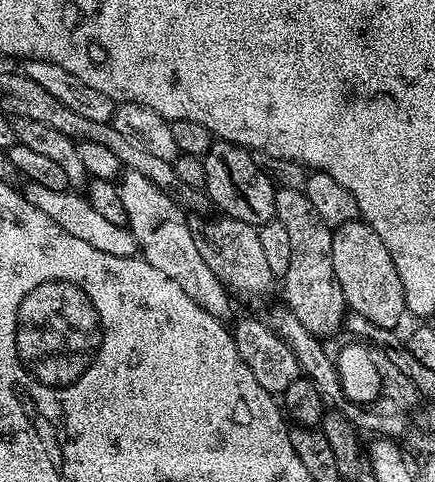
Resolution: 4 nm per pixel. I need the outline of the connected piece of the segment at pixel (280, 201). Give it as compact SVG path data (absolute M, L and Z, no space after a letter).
M280 189L275 191L275 215L279 222L289 227L289 271L281 278L283 285L283 297L287 308L301 319L305 331L309 331L314 337L327 339L330 333L342 330L345 325L345 314L348 312L347 300L343 297L341 287L337 283L337 275L333 271L333 243L331 242L332 226L325 224L321 215L313 208L313 203L304 195L302 189Z

